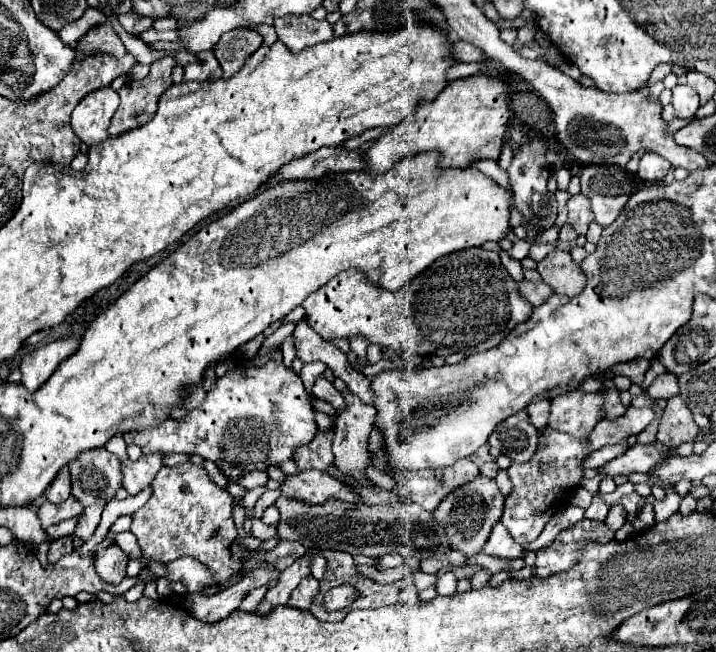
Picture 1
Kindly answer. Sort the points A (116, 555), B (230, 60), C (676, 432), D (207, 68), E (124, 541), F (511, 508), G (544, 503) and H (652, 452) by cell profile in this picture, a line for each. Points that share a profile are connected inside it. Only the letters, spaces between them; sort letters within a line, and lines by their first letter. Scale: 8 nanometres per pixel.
A
B
C
D
E
F G
H

